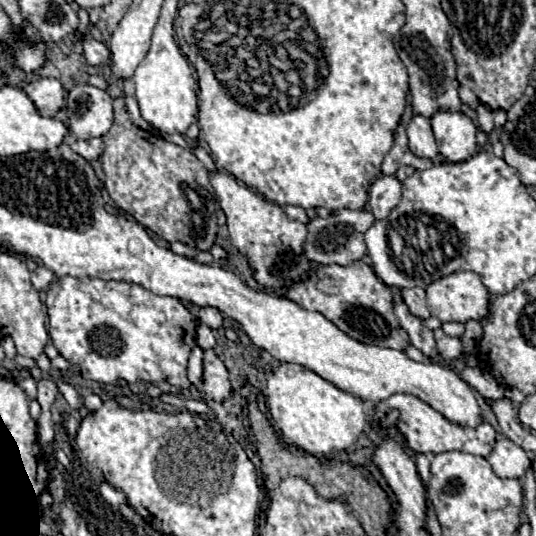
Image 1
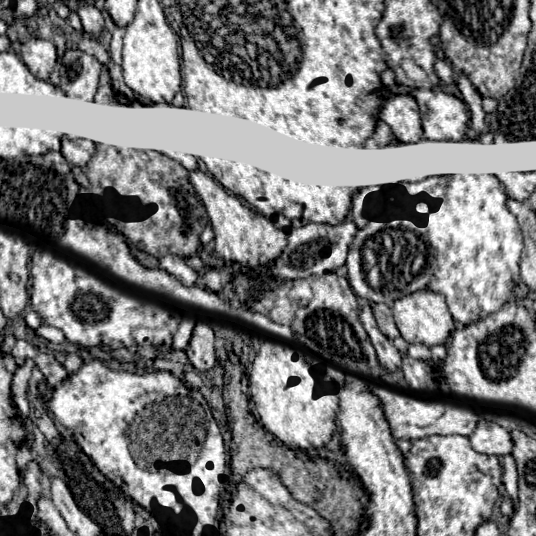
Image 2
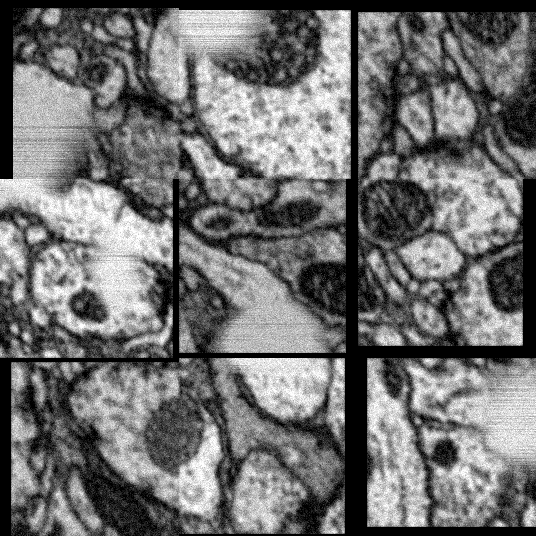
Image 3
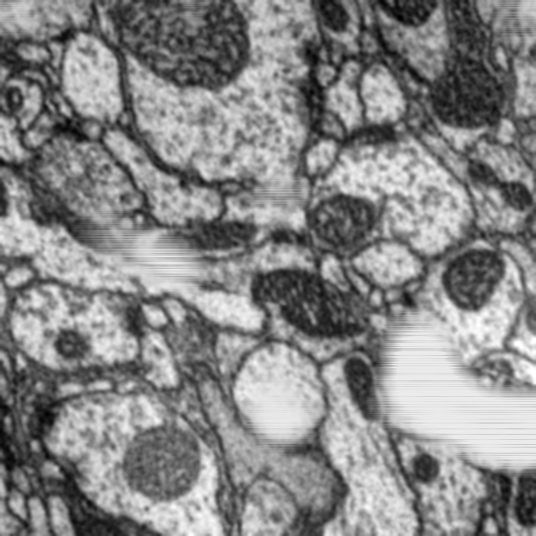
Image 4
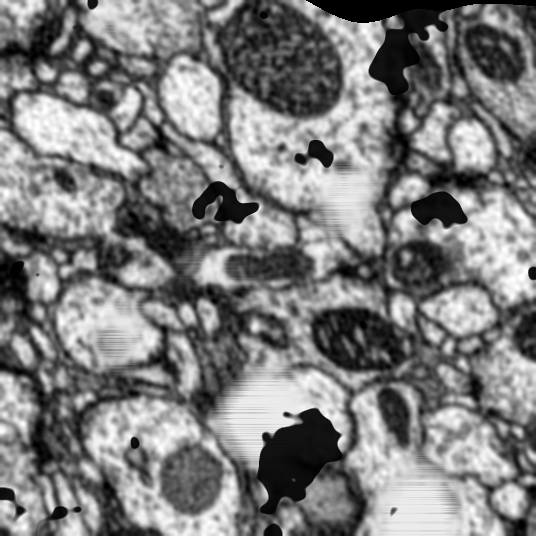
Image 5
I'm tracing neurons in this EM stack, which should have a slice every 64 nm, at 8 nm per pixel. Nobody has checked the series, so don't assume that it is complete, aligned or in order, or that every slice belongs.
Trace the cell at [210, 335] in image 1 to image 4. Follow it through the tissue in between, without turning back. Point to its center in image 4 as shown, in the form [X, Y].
[158, 319]

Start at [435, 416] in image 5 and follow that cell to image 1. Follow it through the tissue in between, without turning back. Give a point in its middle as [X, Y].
[426, 432]

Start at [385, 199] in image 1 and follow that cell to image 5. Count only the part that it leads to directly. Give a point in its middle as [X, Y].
[409, 190]

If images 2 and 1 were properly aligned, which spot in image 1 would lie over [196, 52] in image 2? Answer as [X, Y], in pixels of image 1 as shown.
[214, 80]

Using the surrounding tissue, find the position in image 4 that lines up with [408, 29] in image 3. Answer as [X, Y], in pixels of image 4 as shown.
[330, 20]

